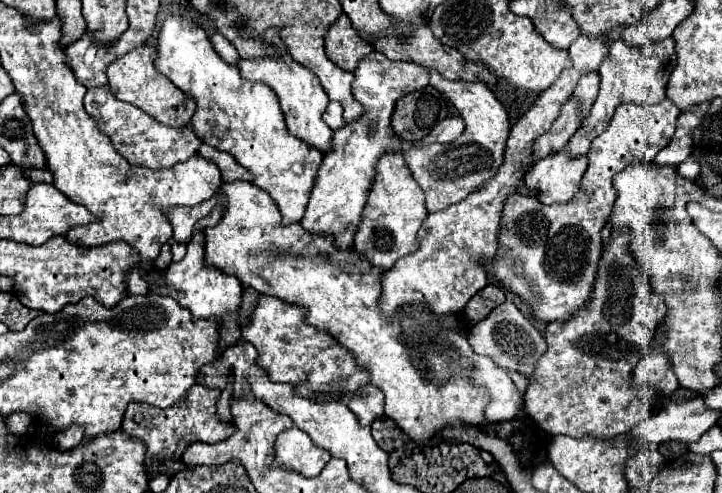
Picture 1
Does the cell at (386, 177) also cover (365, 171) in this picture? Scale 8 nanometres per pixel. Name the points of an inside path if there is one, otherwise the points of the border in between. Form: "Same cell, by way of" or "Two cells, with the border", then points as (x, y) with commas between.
Two cells, with the border (360, 227), (363, 209), (367, 204), (371, 187), (374, 186), (378, 162), (383, 158), (383, 155), (402, 152)

